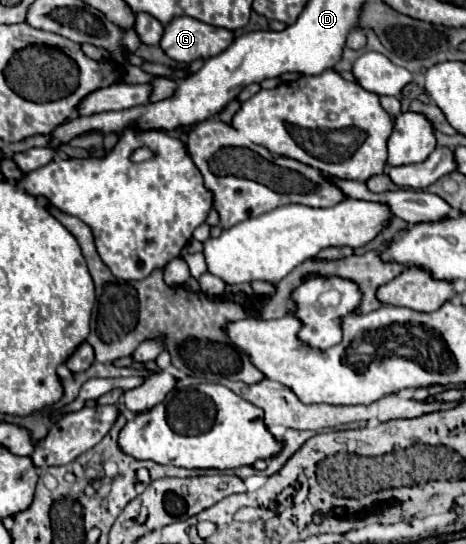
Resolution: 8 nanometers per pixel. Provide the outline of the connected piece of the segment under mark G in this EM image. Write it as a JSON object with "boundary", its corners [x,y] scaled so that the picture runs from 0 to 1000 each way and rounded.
{"boundary":[[[378,31],[352,50],[343,86],[365,108],[408,116],[472,101],[472,94],[485,94],[498,75],[502,61],[494,53],[455,50],[412,31]]]}

